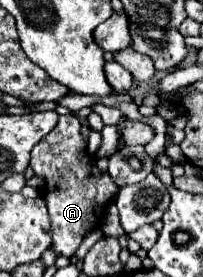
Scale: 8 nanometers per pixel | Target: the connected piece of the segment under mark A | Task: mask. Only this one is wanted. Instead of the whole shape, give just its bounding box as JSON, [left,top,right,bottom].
[30,114,120,256]

